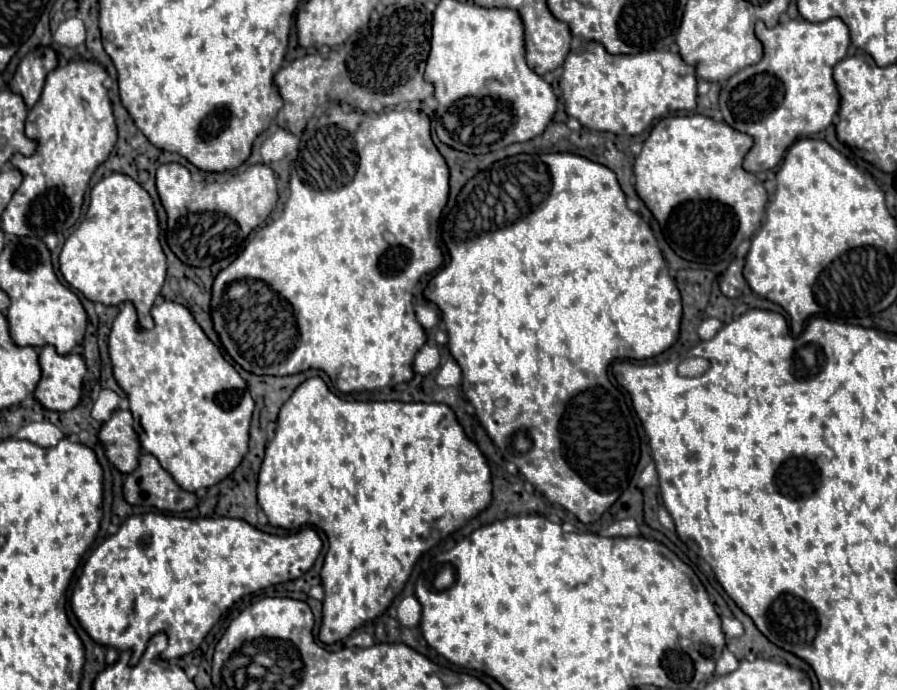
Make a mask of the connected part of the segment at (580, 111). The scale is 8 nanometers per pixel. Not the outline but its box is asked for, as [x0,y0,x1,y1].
[560,40,698,136]

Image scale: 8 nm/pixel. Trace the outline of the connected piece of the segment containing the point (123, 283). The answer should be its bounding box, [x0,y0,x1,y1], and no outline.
[60,172,166,328]

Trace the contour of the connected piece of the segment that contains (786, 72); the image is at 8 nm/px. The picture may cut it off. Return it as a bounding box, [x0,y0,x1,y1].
[720,18,850,174]

